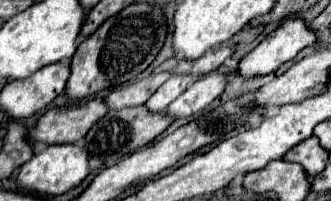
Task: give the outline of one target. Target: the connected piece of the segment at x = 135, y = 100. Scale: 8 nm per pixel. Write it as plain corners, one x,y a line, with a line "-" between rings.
161,72
161,74
155,74
155,76
149,76
149,78
143,78
139,82
135,82
133,86
129,88
121,88
121,90
115,90
111,92
107,98
105,98
105,104
109,110
119,110
119,108
125,108
125,106
141,106
145,104
151,94
169,78
169,72

